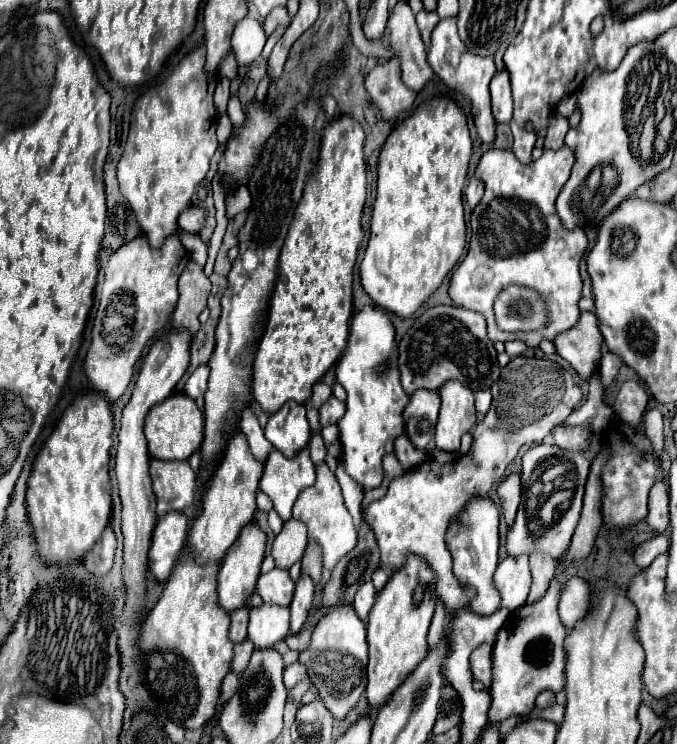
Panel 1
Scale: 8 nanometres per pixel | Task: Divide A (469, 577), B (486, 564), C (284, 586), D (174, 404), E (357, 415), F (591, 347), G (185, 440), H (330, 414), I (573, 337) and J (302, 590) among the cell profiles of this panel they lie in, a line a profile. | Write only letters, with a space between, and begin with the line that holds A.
A B
C
D G
E
F I
H
J

